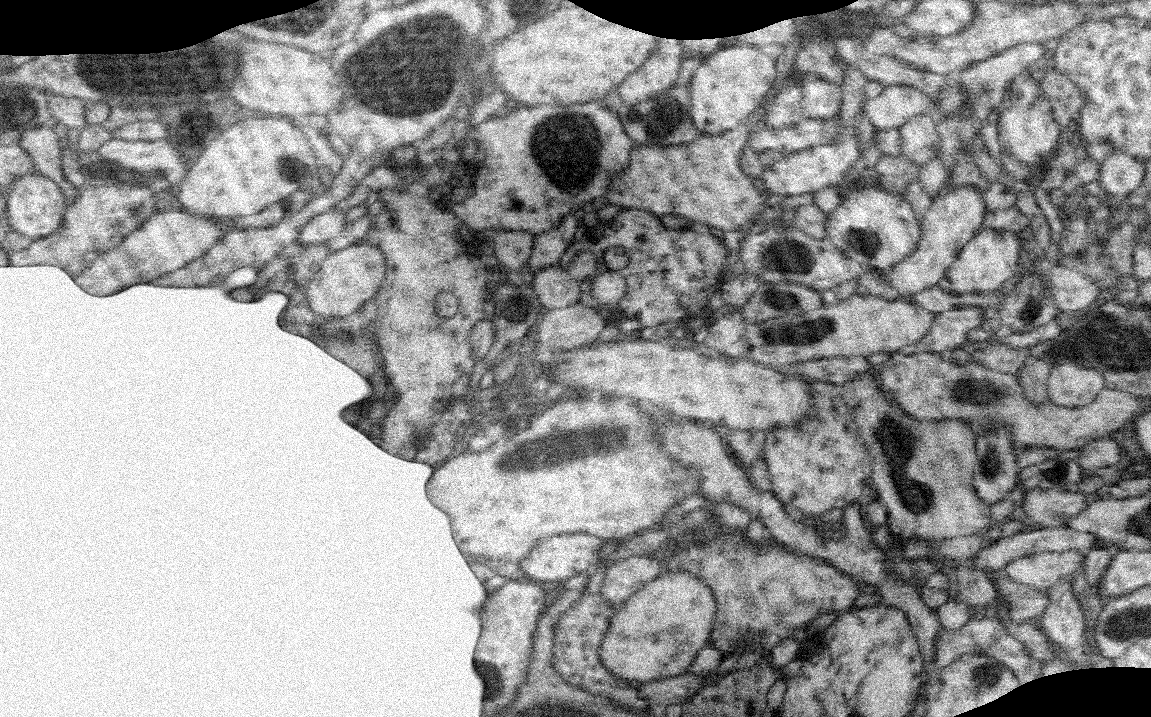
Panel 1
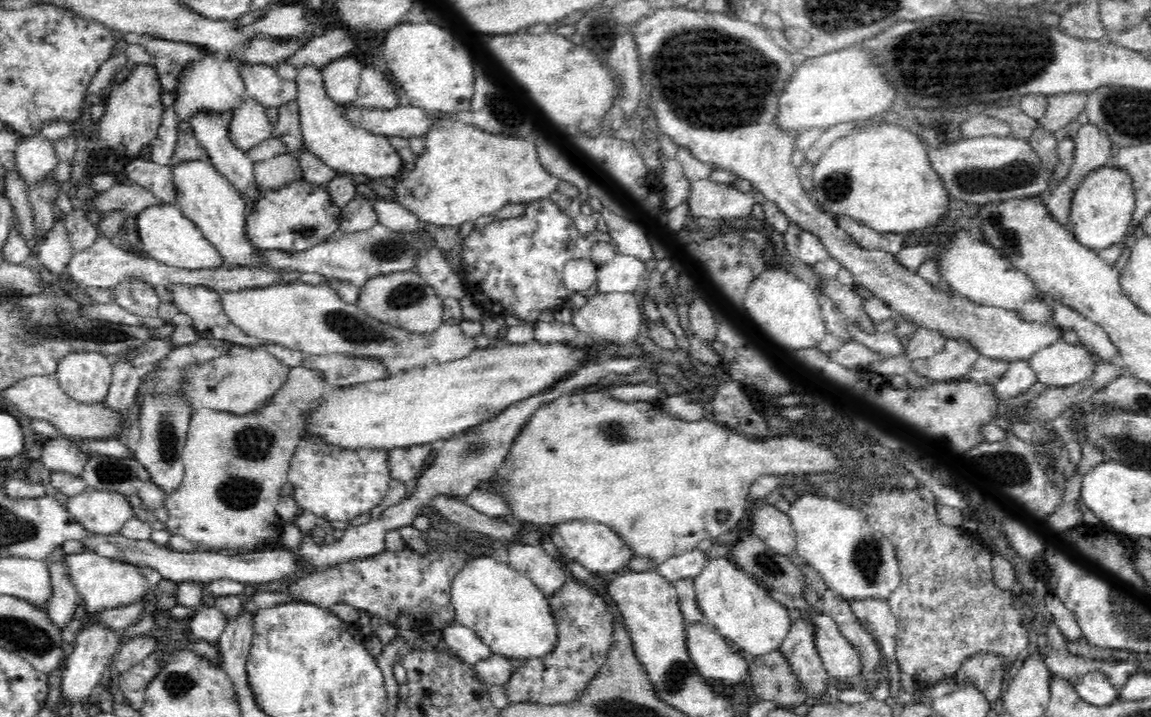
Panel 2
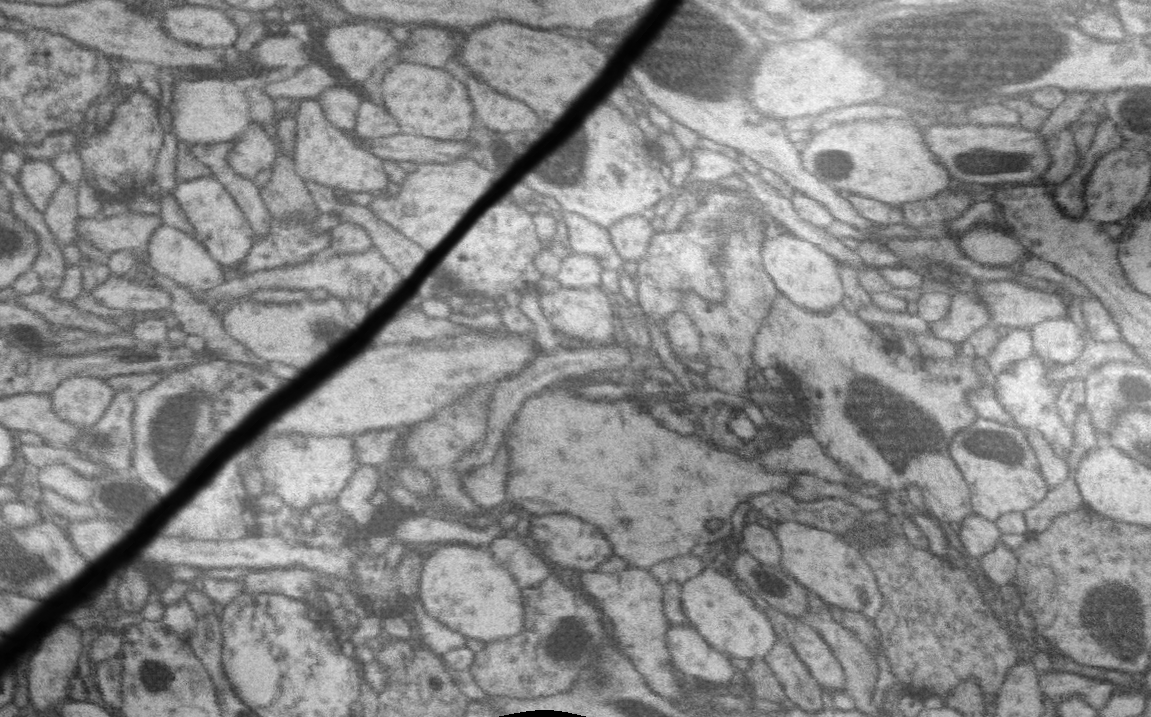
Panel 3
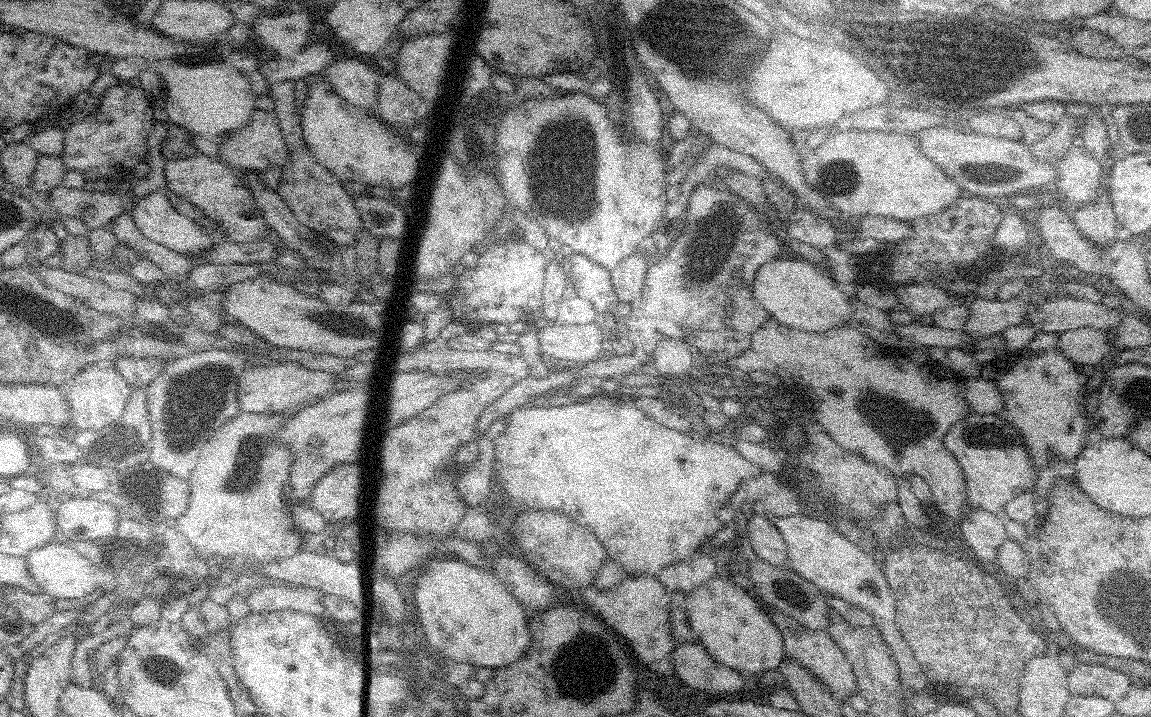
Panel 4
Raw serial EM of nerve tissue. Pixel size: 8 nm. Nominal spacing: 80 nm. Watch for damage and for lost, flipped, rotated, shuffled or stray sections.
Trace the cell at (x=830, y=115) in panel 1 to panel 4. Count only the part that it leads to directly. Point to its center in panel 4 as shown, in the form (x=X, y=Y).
(x=354, y=82)

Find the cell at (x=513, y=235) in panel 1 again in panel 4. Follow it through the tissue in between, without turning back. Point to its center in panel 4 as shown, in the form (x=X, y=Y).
(x=629, y=278)

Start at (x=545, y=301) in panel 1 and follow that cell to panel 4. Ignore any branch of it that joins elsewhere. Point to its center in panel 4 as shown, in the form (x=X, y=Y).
(x=578, y=311)

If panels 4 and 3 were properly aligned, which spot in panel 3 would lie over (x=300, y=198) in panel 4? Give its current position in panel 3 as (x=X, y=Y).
(x=280, y=204)

